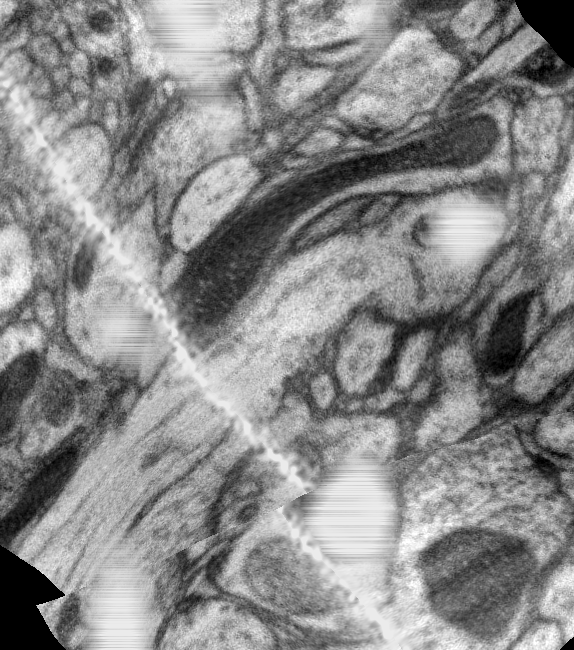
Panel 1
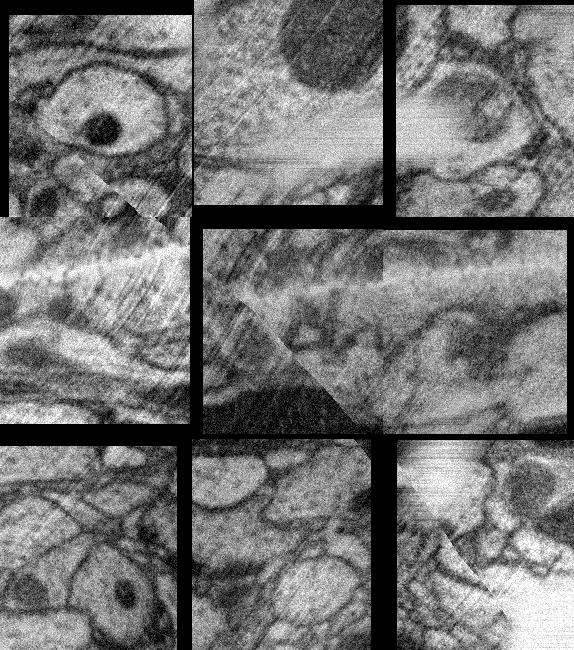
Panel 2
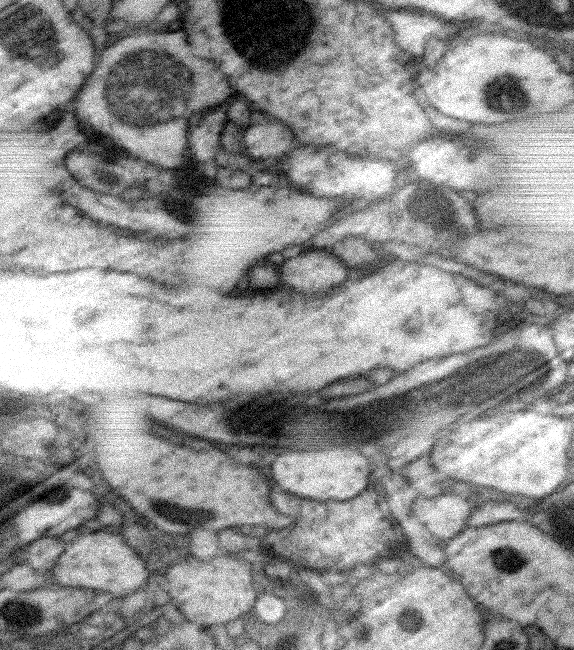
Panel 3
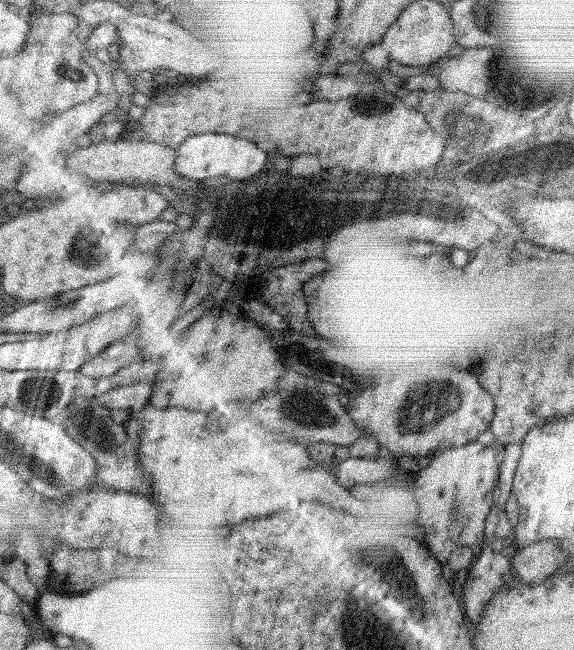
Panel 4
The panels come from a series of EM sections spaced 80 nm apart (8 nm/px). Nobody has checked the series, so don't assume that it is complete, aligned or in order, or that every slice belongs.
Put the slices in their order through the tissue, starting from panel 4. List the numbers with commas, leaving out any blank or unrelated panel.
4, 2, 1, 3

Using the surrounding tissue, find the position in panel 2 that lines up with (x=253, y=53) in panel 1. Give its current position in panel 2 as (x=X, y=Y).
(x=110, y=543)

